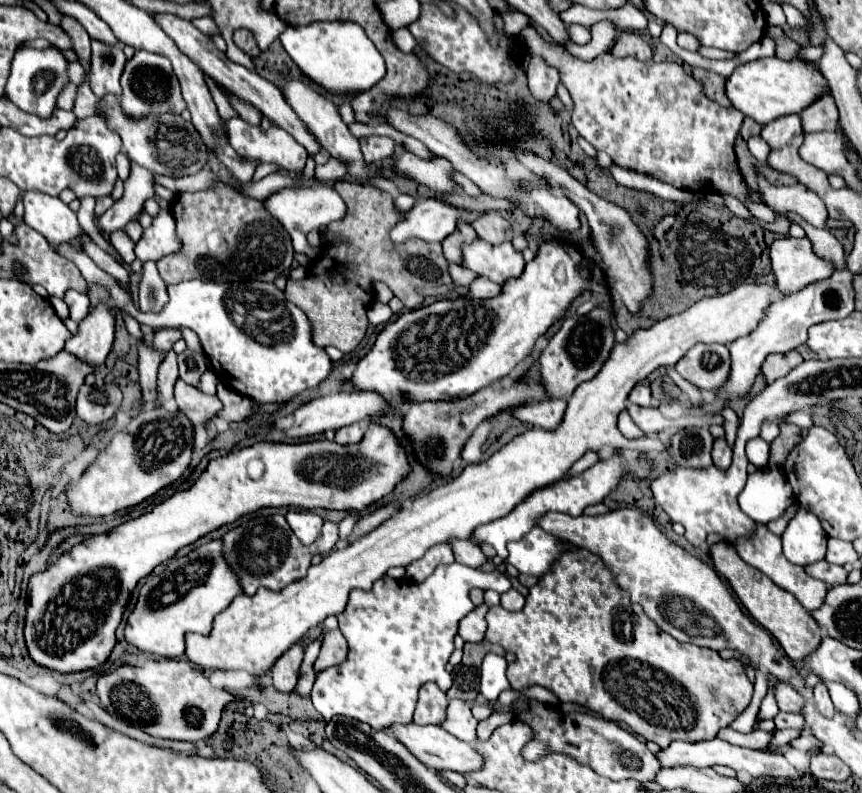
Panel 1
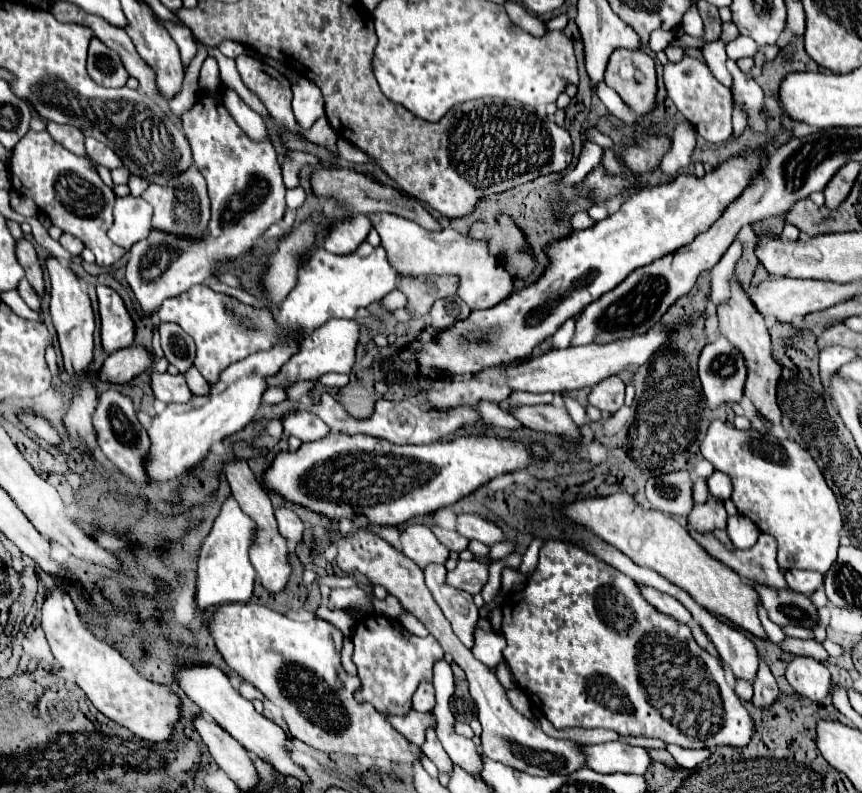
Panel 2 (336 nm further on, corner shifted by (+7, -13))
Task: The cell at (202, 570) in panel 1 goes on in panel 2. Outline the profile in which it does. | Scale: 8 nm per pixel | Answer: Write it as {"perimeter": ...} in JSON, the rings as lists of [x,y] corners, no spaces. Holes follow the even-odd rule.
{"perimeter":[[[230,496],[214,520],[212,530],[202,542],[198,568],[196,568],[196,596],[198,606],[206,610],[208,606],[222,606],[232,602],[248,602],[254,596],[256,570],[248,560],[248,546],[254,536],[254,522],[242,514],[238,502]]]}

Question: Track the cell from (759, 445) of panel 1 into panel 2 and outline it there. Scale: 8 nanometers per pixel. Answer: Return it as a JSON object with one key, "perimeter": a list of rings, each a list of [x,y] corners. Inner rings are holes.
{"perimeter":[[[716,470],[708,478],[708,488],[710,488],[710,494],[712,496],[718,496],[718,498],[728,500],[732,496],[732,478],[728,478],[728,474]]]}

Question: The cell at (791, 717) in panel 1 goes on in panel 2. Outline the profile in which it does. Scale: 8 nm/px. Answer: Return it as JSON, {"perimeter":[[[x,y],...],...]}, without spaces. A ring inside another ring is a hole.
{"perimeter":[[[760,660],[758,678],[754,682],[754,700],[752,702],[758,710],[766,710],[778,702],[778,696],[780,696],[780,690],[776,686],[776,680],[774,680],[770,668],[766,666],[766,662]]]}

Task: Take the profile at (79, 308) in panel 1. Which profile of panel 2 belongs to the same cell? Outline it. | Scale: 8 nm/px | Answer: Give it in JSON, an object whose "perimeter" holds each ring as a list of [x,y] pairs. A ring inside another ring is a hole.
{"perimeter":[[[22,278],[22,282],[18,284],[18,292],[20,292],[20,296],[24,298],[24,302],[26,302],[34,312],[40,312],[40,310],[42,310],[40,296],[36,294],[36,290],[30,286],[30,282],[28,282],[26,278]]]}

